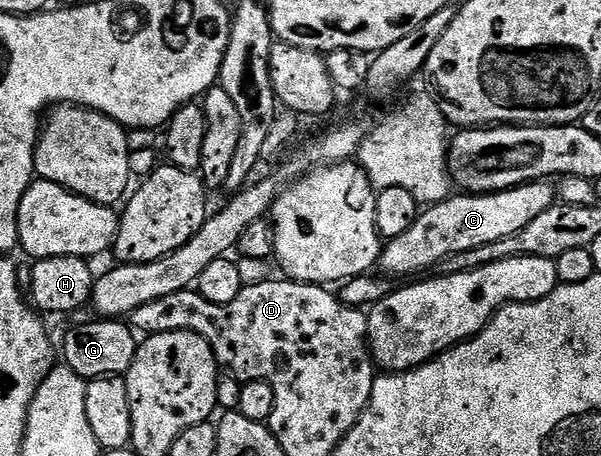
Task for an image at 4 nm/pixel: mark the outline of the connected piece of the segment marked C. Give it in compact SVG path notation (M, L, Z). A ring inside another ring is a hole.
M535 180L532 184L520 184L517 188L508 188L506 192L491 192L488 194L453 194L449 199L442 200L440 204L435 204L426 207L424 211L418 215L417 221L411 226L411 230L407 230L403 234L399 234L399 238L388 241L381 249L381 259L379 261L379 268L386 277L394 278L393 276L409 276L405 278L413 278L416 272L425 272L428 268L436 269L442 260L447 259L448 256L459 254L463 250L475 250L479 246L487 246L487 242L499 242L499 238L511 238L511 234L519 234L519 230L523 230L523 226L527 226L527 222L532 222L533 219L539 218L539 214L543 214L543 210L547 210L555 203L555 188L552 183L544 180Z

